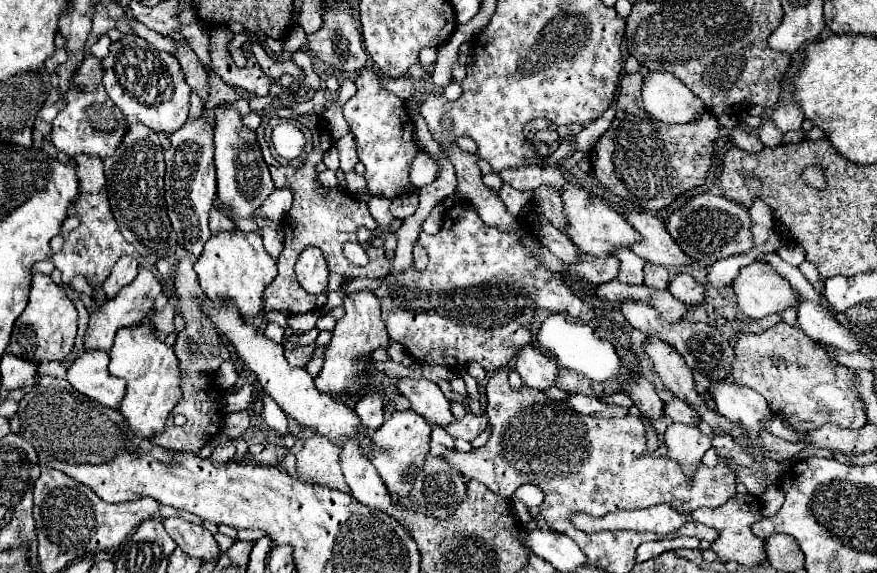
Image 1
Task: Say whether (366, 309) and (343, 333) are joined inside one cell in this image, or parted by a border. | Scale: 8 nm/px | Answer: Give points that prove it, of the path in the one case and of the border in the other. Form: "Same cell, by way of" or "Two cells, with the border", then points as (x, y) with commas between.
Same cell, by way of (351, 331)

